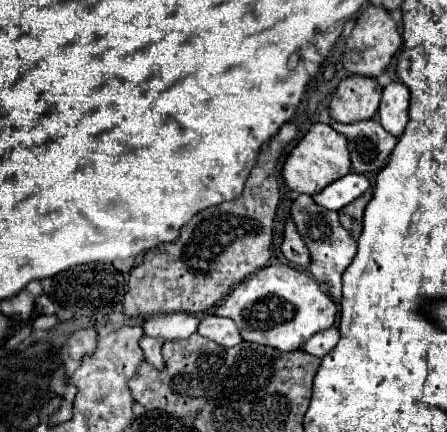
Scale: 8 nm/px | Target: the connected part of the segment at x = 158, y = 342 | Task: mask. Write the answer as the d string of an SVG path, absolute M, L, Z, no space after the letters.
M144 335L142 339L140 339L140 347L142 347L142 351L144 351L144 357L146 357L146 361L150 363L150 365L154 365L156 369L162 369L164 367L164 363L162 363L162 345L164 345L164 339L162 337L148 337L148 335Z

